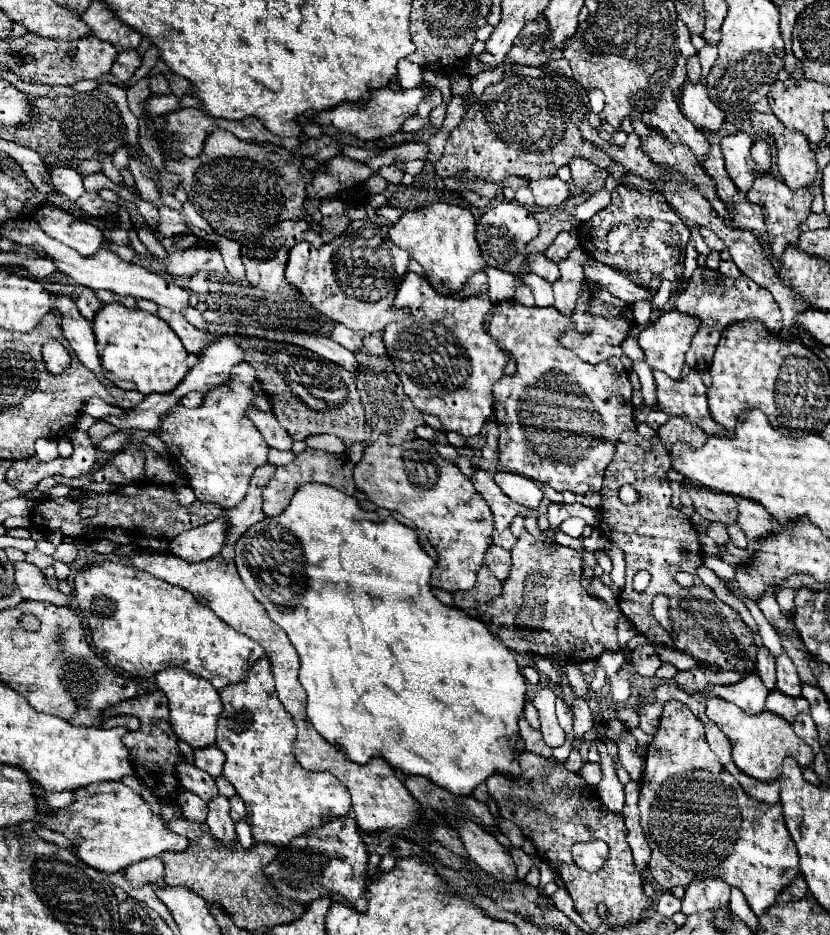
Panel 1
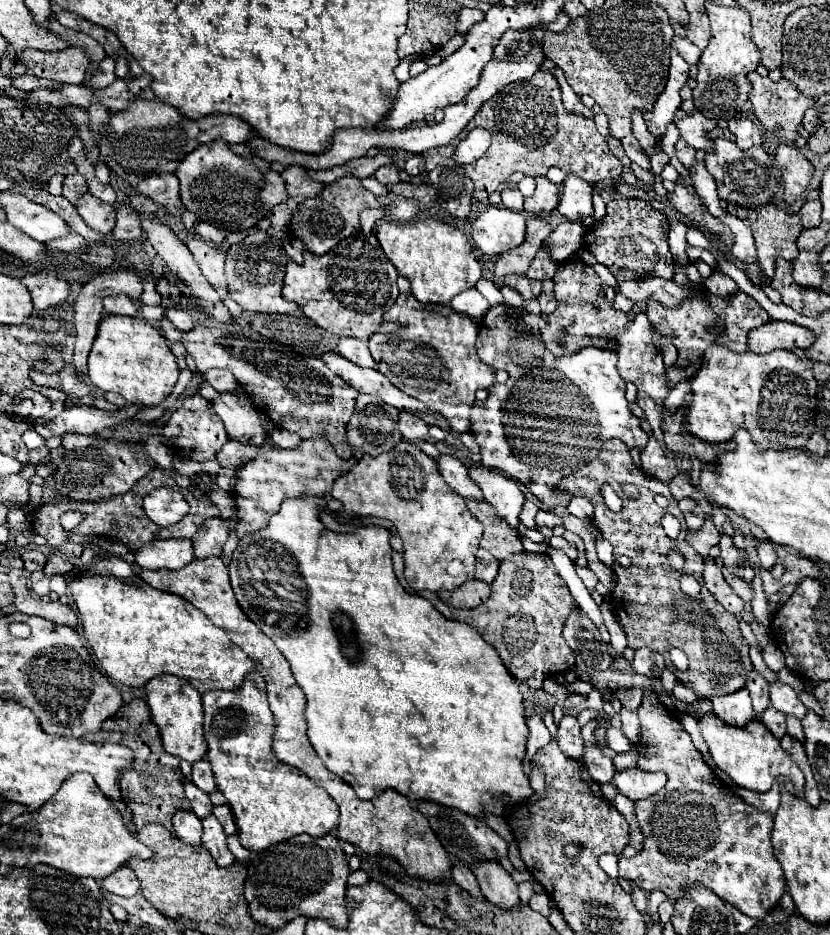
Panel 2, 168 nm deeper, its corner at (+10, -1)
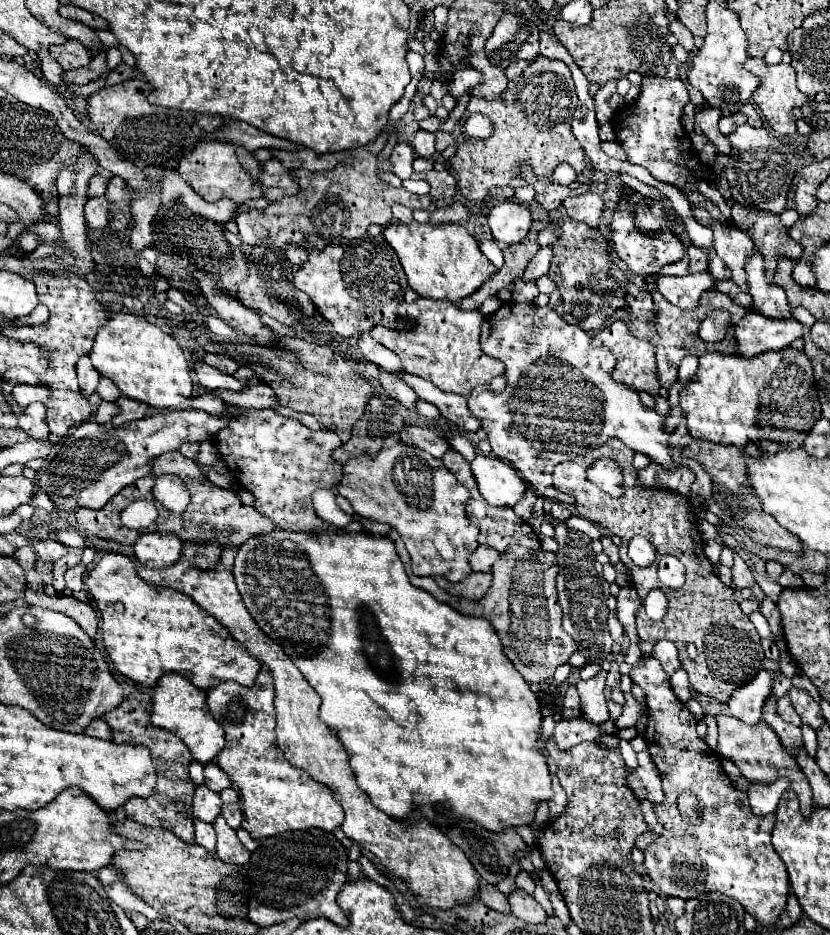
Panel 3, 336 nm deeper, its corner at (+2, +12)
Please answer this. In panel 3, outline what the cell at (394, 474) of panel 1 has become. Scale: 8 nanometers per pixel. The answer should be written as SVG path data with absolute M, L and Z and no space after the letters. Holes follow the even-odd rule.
M395 443L389 449L381 449L375 457L361 455L349 459L343 465L343 479L337 491L351 503L357 515L387 523L401 535L415 575L443 575L447 581L457 583L471 573L467 559L477 549L477 529L465 515L469 491L447 471L441 459L421 449ZM437 541L443 541L445 555L439 553L443 549L437 547Z

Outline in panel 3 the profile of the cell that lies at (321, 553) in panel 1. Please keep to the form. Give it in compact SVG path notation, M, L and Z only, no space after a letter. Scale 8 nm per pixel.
M273 531L273 535L249 539L249 543L245 543L245 547L239 549L235 557L233 577L253 621L261 627L265 635L269 635L283 647L283 651L293 659L293 663L303 673L307 683L321 695L321 719L331 725L331 729L345 745L359 787L371 797L373 805L379 811L383 811L395 821L407 821L409 815L419 809L431 825L437 825L443 831L451 825L457 825L463 819L481 823L487 831L505 831L507 827L531 825L539 803L553 799L551 775L545 757L541 757L537 751L537 739L543 721L537 695L529 689L521 673L505 657L501 641L491 623L479 617L465 617L449 605L439 603L431 593L413 587L409 583L409 577L403 569L399 555L395 553L395 545L387 537L375 537L369 533L317 535Z

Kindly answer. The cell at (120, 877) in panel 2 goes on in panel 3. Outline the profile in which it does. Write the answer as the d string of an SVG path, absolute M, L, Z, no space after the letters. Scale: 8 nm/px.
M111 865L107 867L101 867L101 871L95 871L95 877L103 883L103 885L109 885L109 883L115 883L119 879L119 871Z

